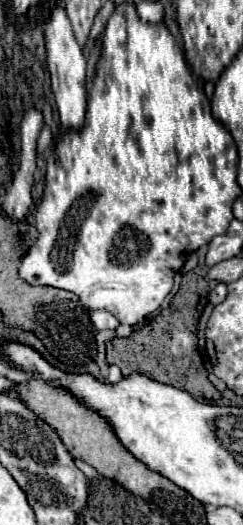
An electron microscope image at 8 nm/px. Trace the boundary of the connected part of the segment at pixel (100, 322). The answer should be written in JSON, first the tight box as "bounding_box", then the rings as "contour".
{"bounding_box":[90,311,118,331],"contour":[[[92,311],[90,319],[92,319],[92,323],[94,323],[94,327],[98,331],[102,331],[102,329],[116,329],[118,327],[116,317],[110,315],[108,311]]]}

